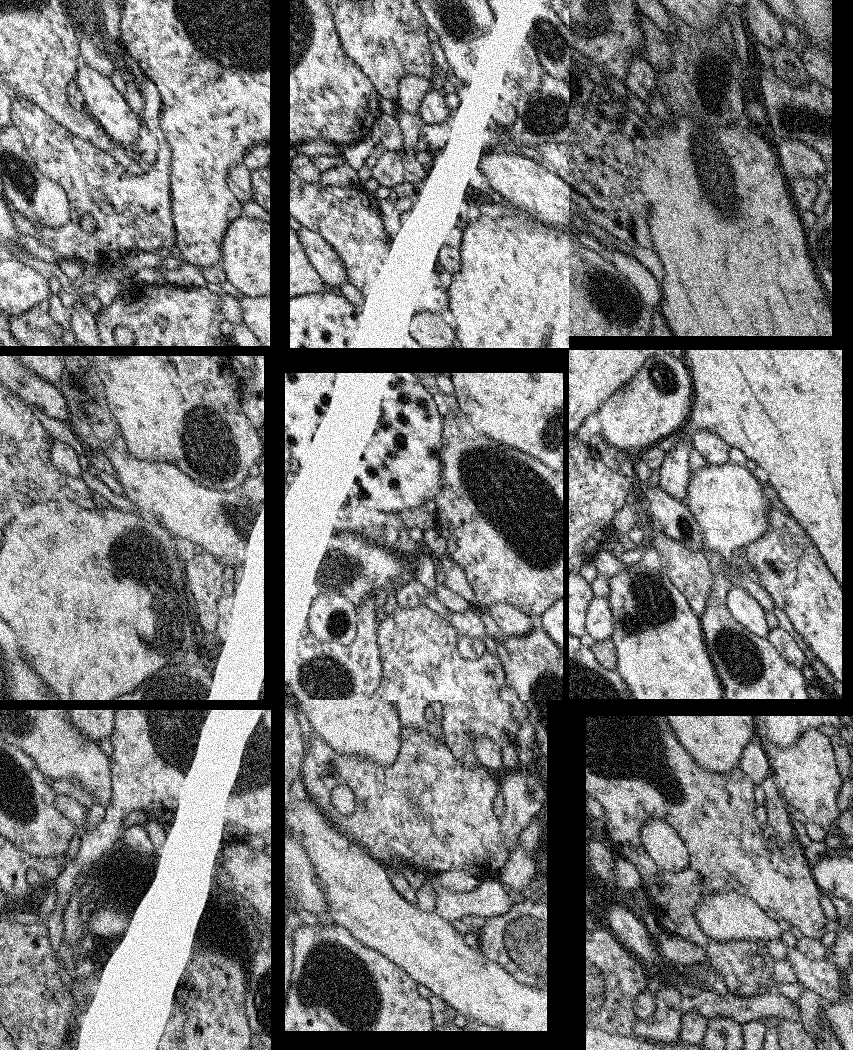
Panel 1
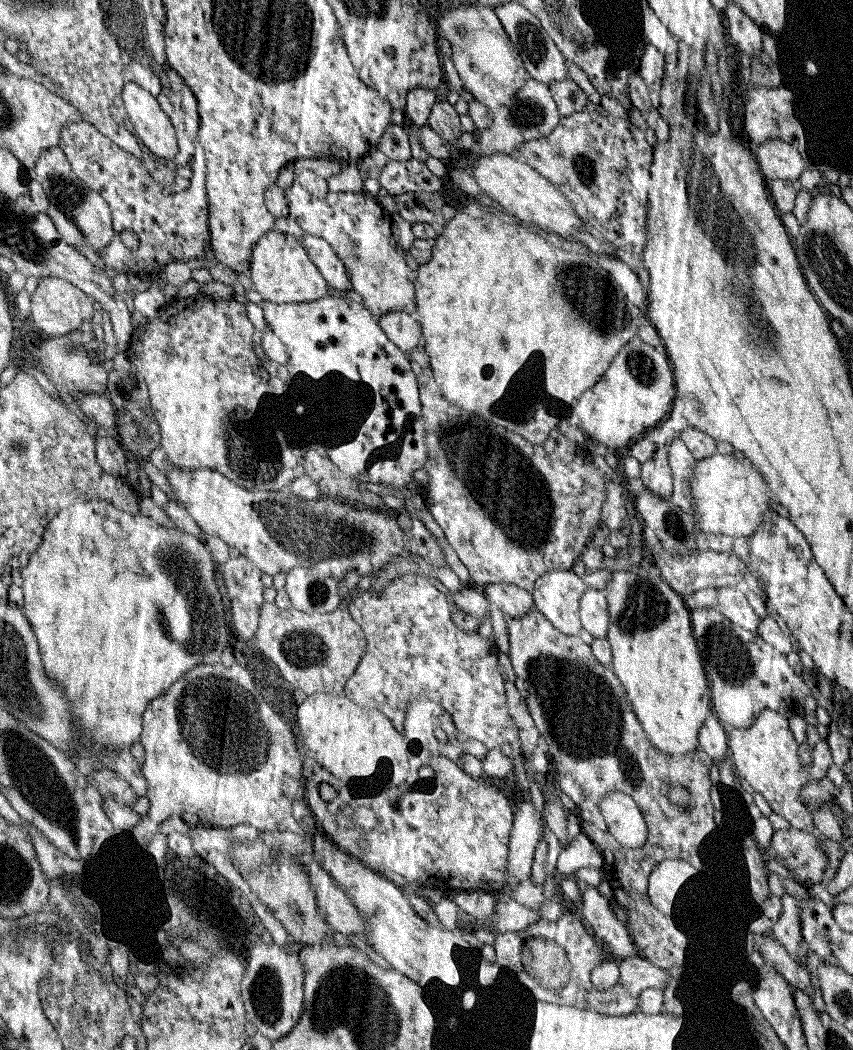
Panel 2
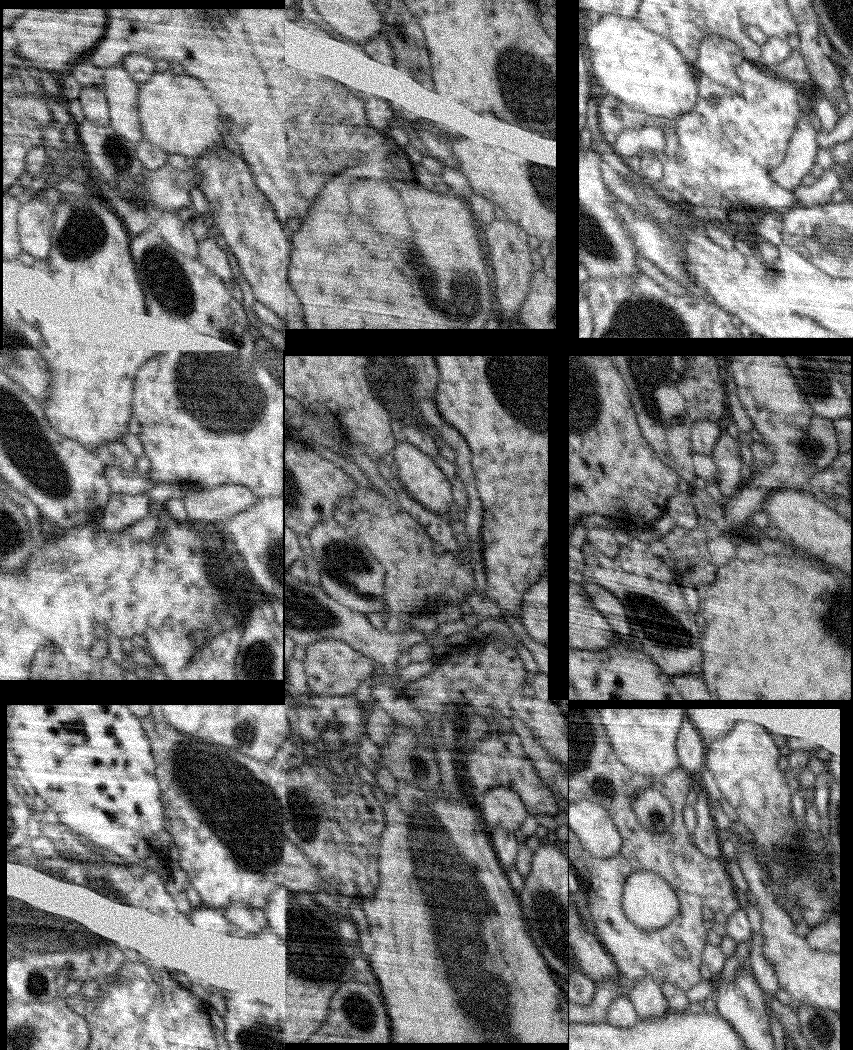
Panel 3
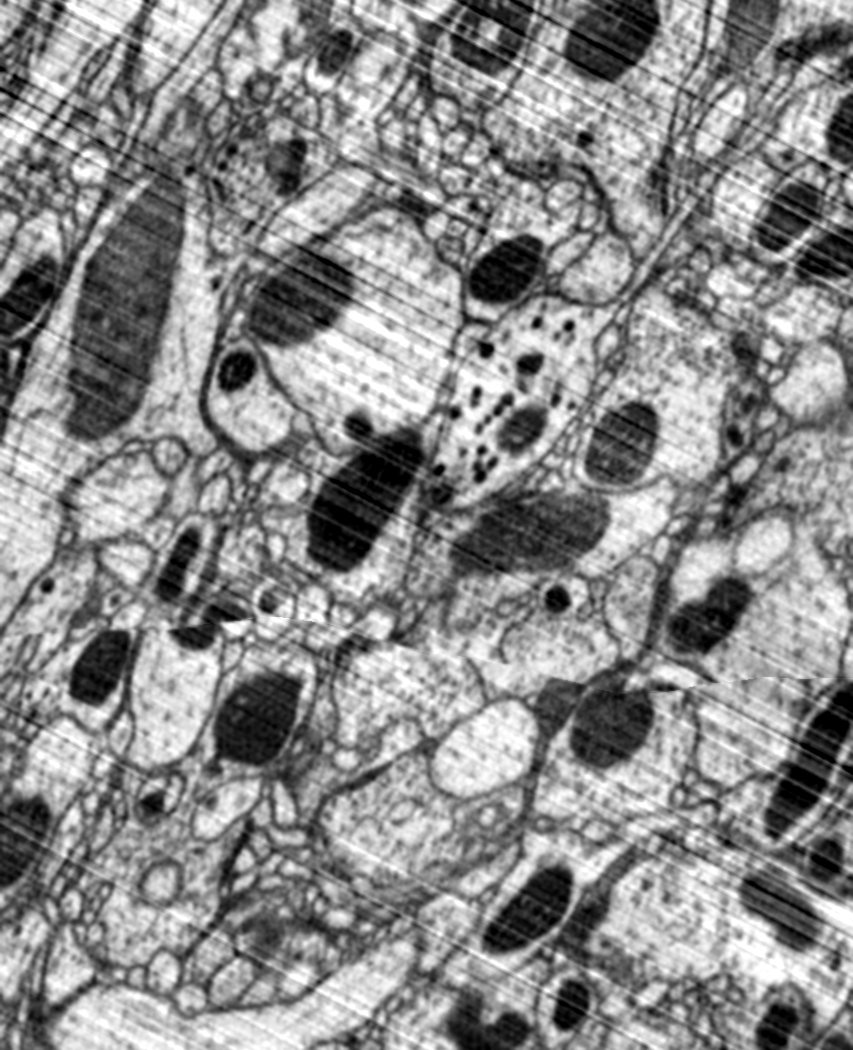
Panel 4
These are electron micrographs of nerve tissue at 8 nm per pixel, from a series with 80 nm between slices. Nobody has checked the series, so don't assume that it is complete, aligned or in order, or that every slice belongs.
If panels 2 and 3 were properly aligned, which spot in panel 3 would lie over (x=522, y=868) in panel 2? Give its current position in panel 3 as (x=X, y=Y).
(x=807, y=153)

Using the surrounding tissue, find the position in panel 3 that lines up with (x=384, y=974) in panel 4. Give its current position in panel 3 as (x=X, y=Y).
(x=743, y=290)

